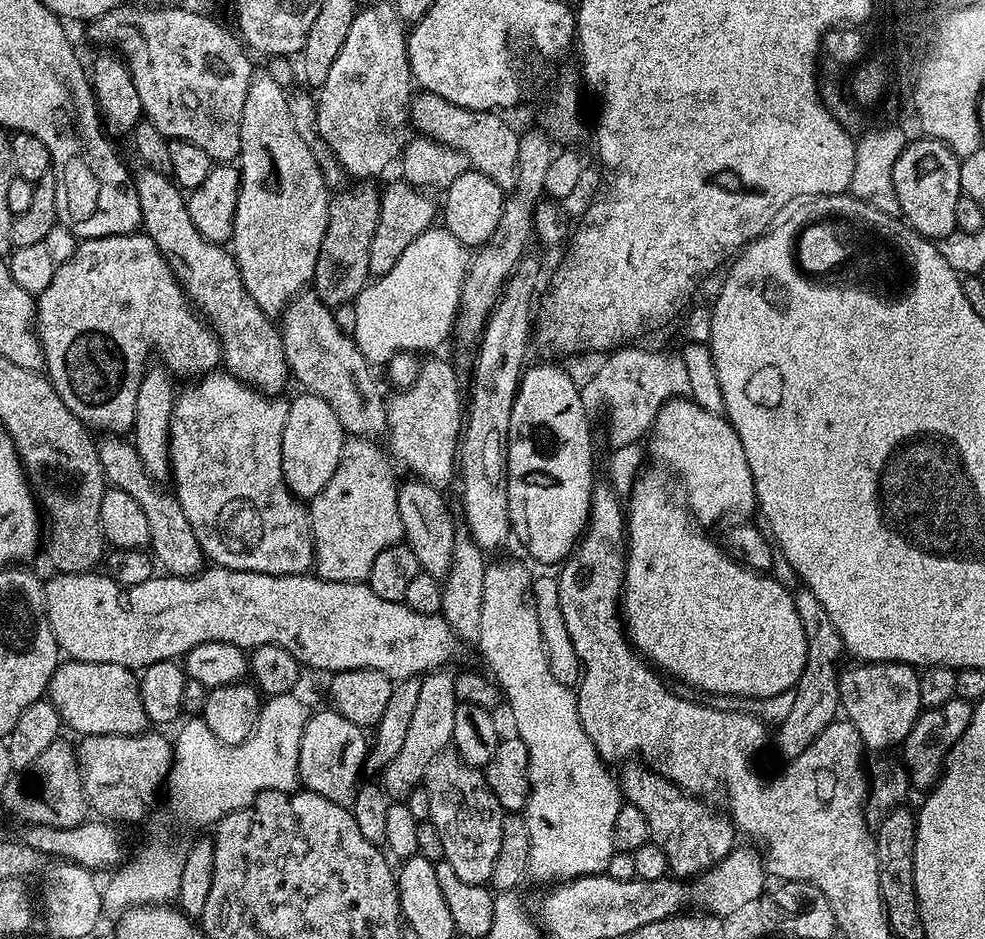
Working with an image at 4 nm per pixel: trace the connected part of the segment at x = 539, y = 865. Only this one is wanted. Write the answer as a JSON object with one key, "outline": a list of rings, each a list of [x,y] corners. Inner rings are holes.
{"outline":[[[508,560],[505,564],[494,564],[494,562],[488,564],[488,569],[486,570],[486,578],[484,579],[484,589],[482,590],[482,606],[480,609],[482,610],[482,622],[480,623],[480,629],[478,630],[478,638],[475,643],[480,647],[480,652],[484,655],[484,660],[488,663],[488,668],[492,673],[490,673],[491,679],[496,683],[496,685],[500,688],[503,699],[506,701],[506,704],[509,704],[512,707],[512,720],[516,723],[516,728],[514,728],[515,735],[520,737],[522,742],[526,742],[526,746],[528,747],[528,753],[530,754],[530,766],[528,767],[528,777],[530,778],[530,786],[532,787],[528,791],[528,805],[524,807],[524,811],[522,813],[524,821],[526,822],[526,826],[530,826],[530,872],[534,877],[537,876],[540,880],[552,880],[548,882],[563,882],[565,880],[575,880],[577,876],[594,876],[597,874],[604,874],[608,871],[608,863],[610,862],[610,858],[612,857],[614,851],[614,845],[612,843],[612,831],[614,830],[614,818],[618,818],[618,810],[620,809],[620,805],[622,803],[622,793],[620,791],[619,783],[614,779],[613,773],[612,776],[607,772],[609,769],[606,767],[605,761],[600,759],[598,753],[596,753],[596,747],[594,746],[594,742],[590,742],[590,738],[586,734],[586,730],[582,730],[582,722],[578,718],[578,706],[576,705],[576,693],[573,691],[571,687],[567,684],[563,684],[562,682],[558,682],[554,678],[554,674],[550,674],[550,664],[548,659],[546,658],[546,652],[544,650],[544,643],[542,642],[541,630],[538,626],[538,610],[534,606],[534,598],[532,597],[532,582],[534,576],[533,573],[528,573],[526,569],[523,568],[522,565],[519,564],[516,560]]]}

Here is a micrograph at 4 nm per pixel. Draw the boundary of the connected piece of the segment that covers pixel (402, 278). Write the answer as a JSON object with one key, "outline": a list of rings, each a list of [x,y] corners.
{"outline":[[[433,226],[418,234],[418,238],[414,238],[410,246],[406,246],[402,258],[398,258],[396,265],[385,276],[375,277],[365,284],[354,301],[356,305],[354,339],[358,350],[362,350],[369,364],[384,366],[399,352],[420,354],[423,348],[436,348],[447,336],[449,339],[453,335],[469,263],[469,249],[465,248],[462,242],[458,242],[458,238],[454,238],[454,234],[450,234],[447,228]]]}

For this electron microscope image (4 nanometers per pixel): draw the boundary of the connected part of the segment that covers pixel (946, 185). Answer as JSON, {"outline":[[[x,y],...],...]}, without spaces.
{"outline":[[[916,138],[916,141],[905,143],[898,162],[894,162],[894,194],[898,194],[900,216],[909,225],[911,231],[933,242],[946,238],[946,234],[957,231],[954,222],[954,209],[958,207],[961,198],[960,161],[941,140],[931,138]]]}

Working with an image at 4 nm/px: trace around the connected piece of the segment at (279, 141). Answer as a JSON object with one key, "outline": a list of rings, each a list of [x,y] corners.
{"outline":[[[257,67],[253,71],[252,81],[246,90],[246,103],[242,106],[238,157],[240,189],[230,241],[230,251],[242,274],[244,288],[250,298],[258,302],[261,310],[273,318],[279,317],[289,302],[312,284],[318,254],[322,250],[322,238],[326,238],[330,199],[330,189],[323,180],[322,170],[293,125],[289,97],[285,85],[277,82],[267,67]]]}

